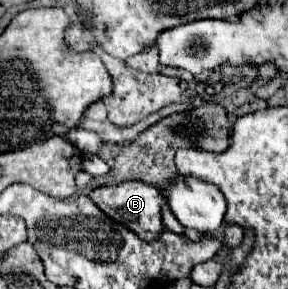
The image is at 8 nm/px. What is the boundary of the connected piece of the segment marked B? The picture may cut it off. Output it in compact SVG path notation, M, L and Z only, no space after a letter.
M124 181L120 185L104 185L104 187L96 187L88 193L88 197L114 221L122 223L124 227L128 227L130 231L134 231L142 241L152 241L158 237L158 233L162 231L162 203L166 203L166 199L162 197L162 193L154 187L148 185L144 181Z

